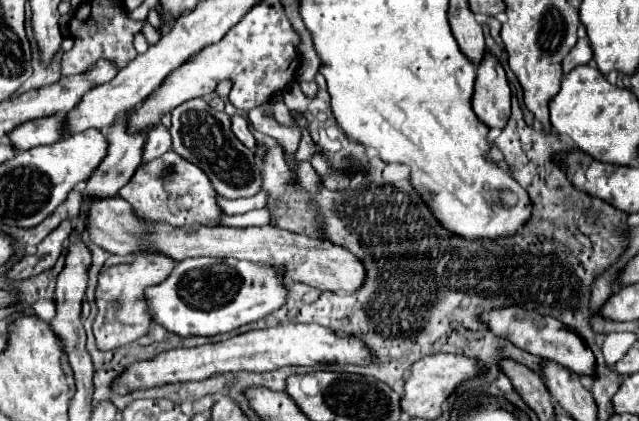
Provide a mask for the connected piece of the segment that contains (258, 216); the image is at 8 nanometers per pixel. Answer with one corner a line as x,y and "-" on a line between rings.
267,207
252,210
242,215
229,216
223,214
219,218
219,225
227,227
245,228
249,226
263,226
265,224
271,224
271,212

